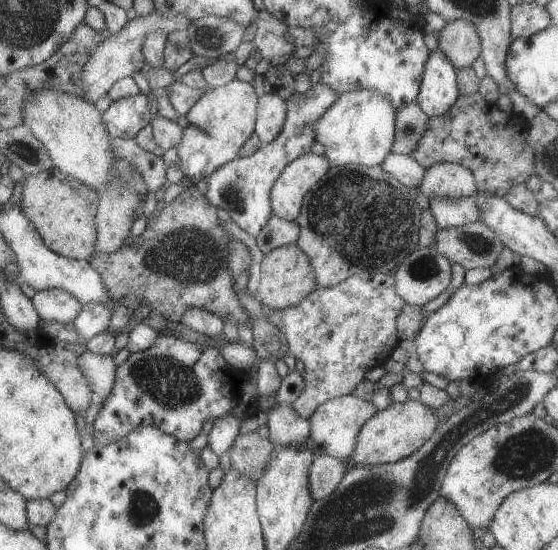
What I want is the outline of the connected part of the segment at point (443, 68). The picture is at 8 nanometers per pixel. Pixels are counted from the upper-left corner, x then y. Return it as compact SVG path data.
M439 48L429 52L416 96L418 107L428 118L436 117L450 109L459 94L457 69Z

